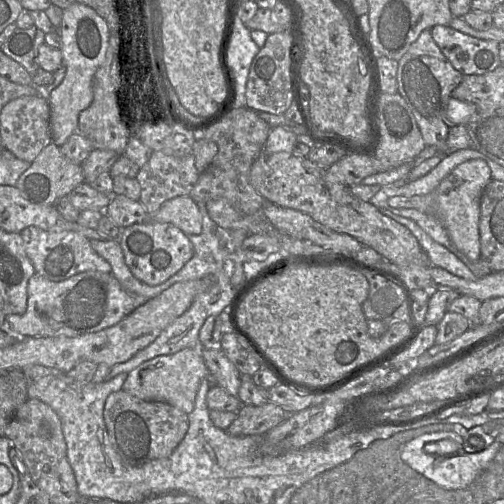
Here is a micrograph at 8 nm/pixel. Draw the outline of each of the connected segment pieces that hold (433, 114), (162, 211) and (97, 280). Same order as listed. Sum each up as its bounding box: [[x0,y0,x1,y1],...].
[[398,29,463,154],[149,195,202,235],[6,271,148,337]]

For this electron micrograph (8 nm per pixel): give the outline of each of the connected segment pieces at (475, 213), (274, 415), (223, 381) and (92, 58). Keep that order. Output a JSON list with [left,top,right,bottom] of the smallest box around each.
[[388,159,491,261],[226,402,288,437],[202,348,242,394],[48,3,110,147]]

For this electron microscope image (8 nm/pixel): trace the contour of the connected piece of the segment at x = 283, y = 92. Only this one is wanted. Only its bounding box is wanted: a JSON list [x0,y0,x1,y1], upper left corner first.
[246,32,293,114]

